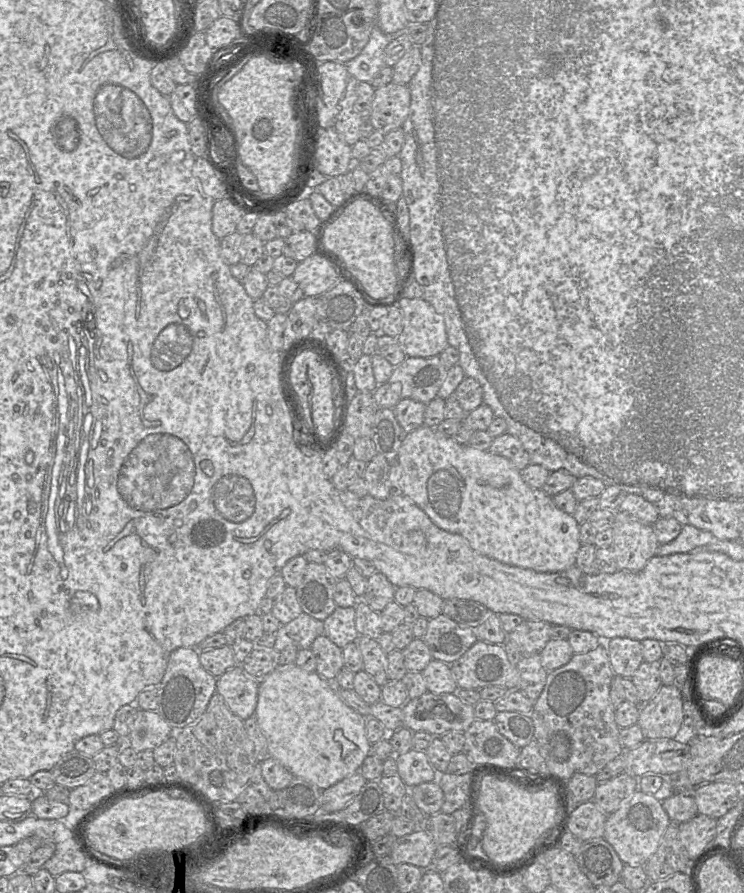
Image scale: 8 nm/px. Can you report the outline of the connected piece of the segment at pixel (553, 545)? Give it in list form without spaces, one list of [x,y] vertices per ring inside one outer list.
[[[422,425],[405,434],[399,449],[397,462],[401,467],[400,487],[403,495],[413,501],[439,528],[450,533],[459,534],[467,539],[470,546],[476,552],[504,564],[532,569],[537,572],[561,572],[575,565],[577,553],[582,545],[580,541],[579,524],[574,519],[573,515],[567,514],[559,509],[554,504],[553,498],[542,489],[533,489],[528,486],[522,478],[521,471],[514,467],[508,459],[493,454],[488,450],[478,450],[469,444],[459,444],[452,436],[443,435],[438,432],[436,428]]]

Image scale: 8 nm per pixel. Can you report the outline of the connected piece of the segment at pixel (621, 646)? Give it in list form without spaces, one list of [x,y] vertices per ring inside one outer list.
[[[615,637],[602,641],[606,643],[614,674],[631,678],[644,661],[641,641],[627,637]]]

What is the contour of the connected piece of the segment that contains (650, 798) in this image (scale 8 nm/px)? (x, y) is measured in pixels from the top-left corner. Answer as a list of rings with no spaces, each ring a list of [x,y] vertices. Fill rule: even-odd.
[[[637,789],[625,803],[608,814],[603,838],[612,846],[625,865],[644,866],[656,852],[670,822],[662,802],[654,795]]]

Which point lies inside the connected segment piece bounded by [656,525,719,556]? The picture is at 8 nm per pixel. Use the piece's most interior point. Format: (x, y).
(690, 537)

